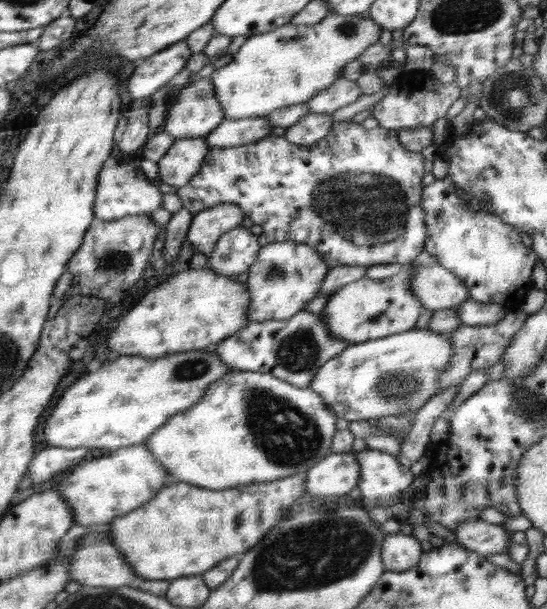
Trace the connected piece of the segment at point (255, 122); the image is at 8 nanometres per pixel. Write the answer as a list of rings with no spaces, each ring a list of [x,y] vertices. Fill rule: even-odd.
[[[250,116],[238,119],[225,119],[221,124],[205,135],[209,148],[236,147],[257,142],[271,135],[274,126],[263,116]]]

